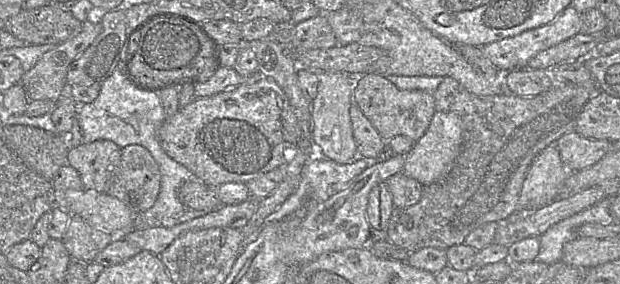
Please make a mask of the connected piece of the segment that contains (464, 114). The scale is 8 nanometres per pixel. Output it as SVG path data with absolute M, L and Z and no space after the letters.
M444 77L442 83L433 93L435 100L435 108L436 111L455 112L460 115L462 120L463 137L460 153L457 159L455 160L452 168L444 177L442 177L434 183L424 186L424 190L422 192L421 199L419 200L419 202L407 208L394 209L387 228L388 240L394 245L404 248L410 253L416 252L426 247L435 247L447 250L454 245L464 243L468 234L483 224L490 222L502 223L507 221L514 213L520 210L519 199L521 189L524 180L527 176L527 173L530 170L537 156L548 146L556 144L558 139L564 134L574 131L577 118L581 113L583 107L597 91L600 91L598 87L596 87L595 90L589 90L587 88L573 84L555 83L550 89L534 97L520 97L509 92L482 97L476 96L467 91L456 79L451 77Z

